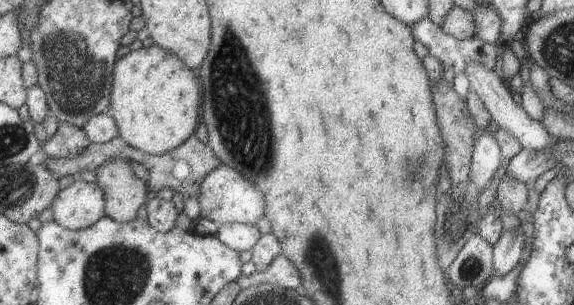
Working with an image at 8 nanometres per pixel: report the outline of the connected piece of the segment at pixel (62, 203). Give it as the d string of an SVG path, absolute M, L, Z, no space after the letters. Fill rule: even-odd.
M78 178L59 193L52 201L55 221L70 230L81 230L95 225L106 215L105 196L97 182L86 182Z

